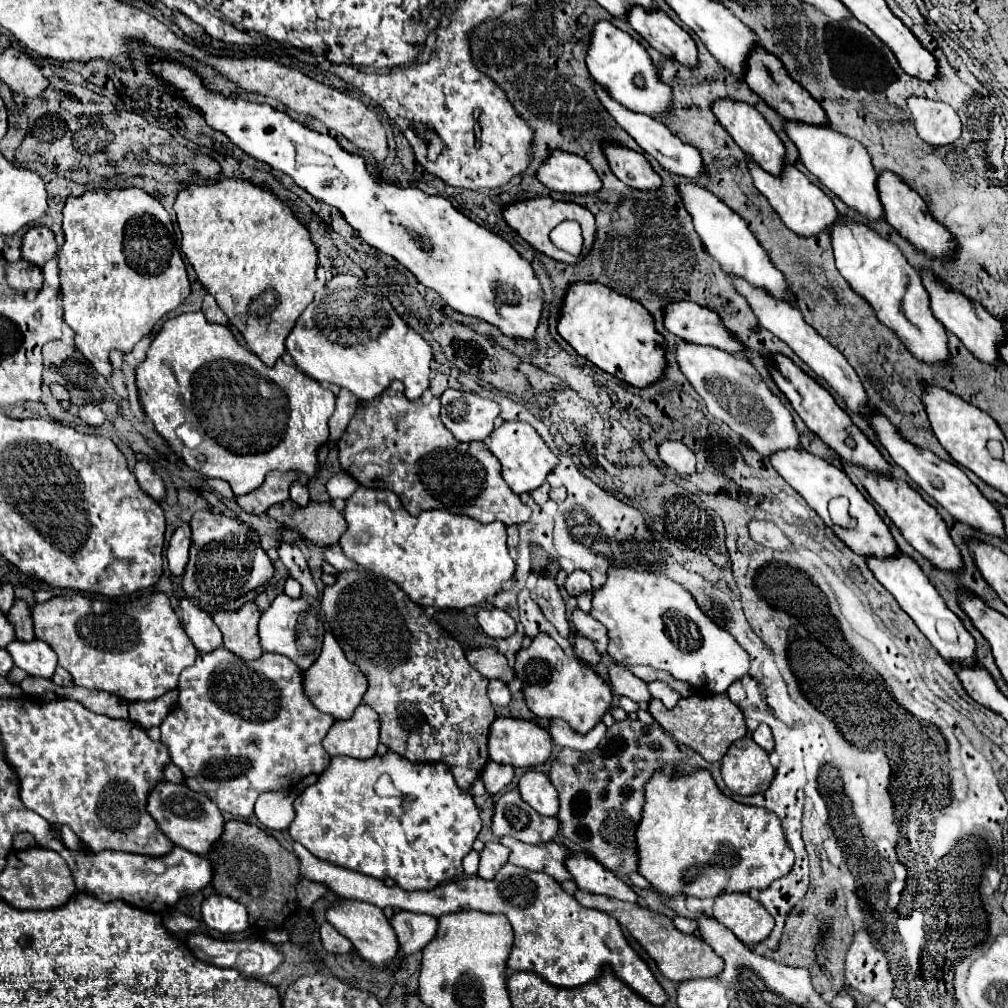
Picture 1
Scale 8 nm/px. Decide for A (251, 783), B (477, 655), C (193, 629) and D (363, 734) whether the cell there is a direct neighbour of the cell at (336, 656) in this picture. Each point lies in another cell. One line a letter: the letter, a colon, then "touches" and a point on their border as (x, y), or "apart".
A: touches (311, 702)
B: apart
C: apart
D: touches (350, 715)

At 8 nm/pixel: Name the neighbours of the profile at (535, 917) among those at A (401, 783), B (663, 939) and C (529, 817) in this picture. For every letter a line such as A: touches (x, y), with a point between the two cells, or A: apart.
A: touches (334, 863)
B: touches (599, 910)
C: apart

